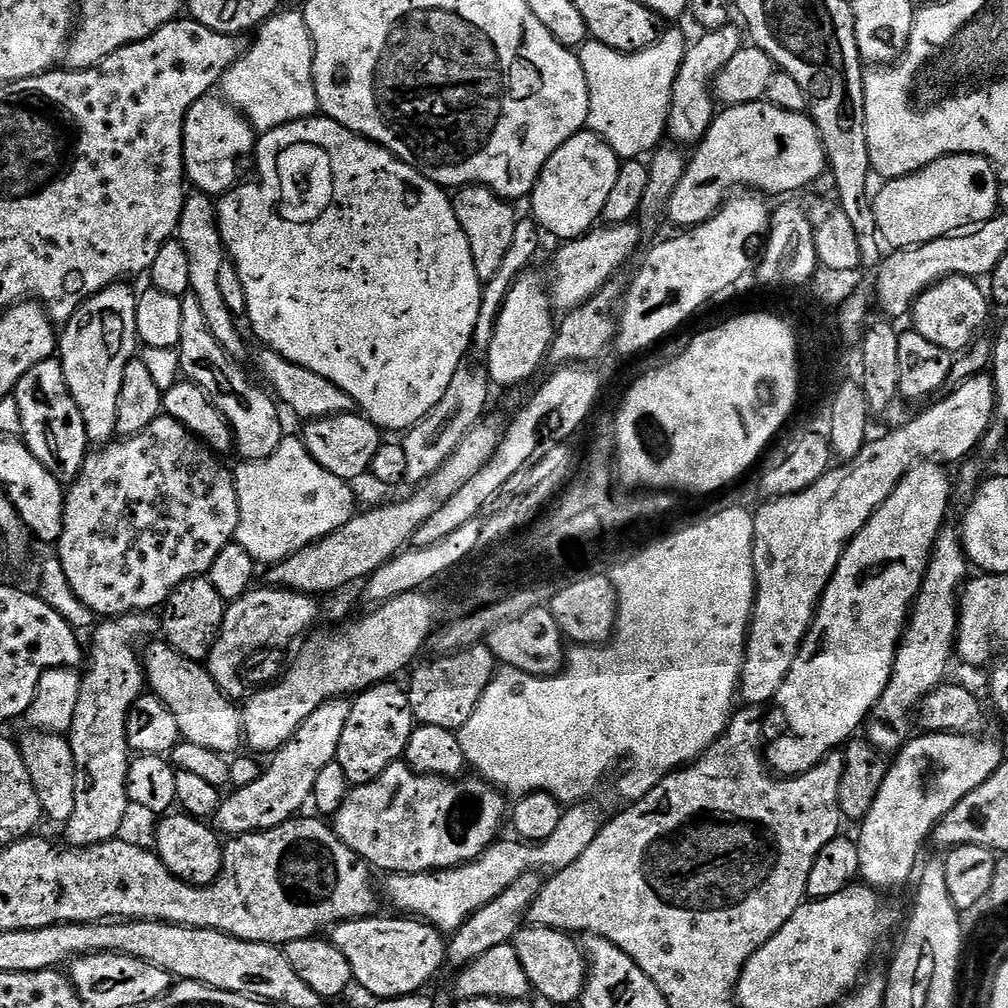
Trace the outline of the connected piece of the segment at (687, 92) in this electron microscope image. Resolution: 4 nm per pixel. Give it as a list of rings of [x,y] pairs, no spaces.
[[[729,26],[713,32],[704,32],[697,40],[693,39],[689,43],[688,52],[684,55],[684,61],[672,87],[672,107],[668,109],[667,135],[677,145],[696,146],[710,130],[712,119],[718,111],[718,104],[714,99],[716,75],[724,69],[726,62],[730,62],[730,58],[734,58],[734,54],[738,54],[738,50],[746,44],[741,29],[737,28]]]

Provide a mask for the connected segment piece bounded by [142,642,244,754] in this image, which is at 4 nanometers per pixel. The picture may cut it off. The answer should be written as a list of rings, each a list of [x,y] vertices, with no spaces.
[[[149,643],[148,653],[146,648],[142,656],[146,684],[170,710],[170,714],[178,718],[178,730],[181,737],[198,746],[206,746],[206,750],[225,754],[239,753],[244,735],[241,709],[237,705],[235,708],[232,705],[233,701],[220,691],[220,687],[212,680],[212,675],[208,673],[203,663],[187,660],[168,643],[159,643]]]

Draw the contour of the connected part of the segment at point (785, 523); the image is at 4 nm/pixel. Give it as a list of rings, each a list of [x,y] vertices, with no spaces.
[[[991,375],[971,376],[966,382],[955,385],[945,400],[937,399],[937,404],[929,403],[925,412],[917,414],[913,420],[905,422],[901,428],[888,432],[885,436],[869,439],[864,448],[853,460],[845,460],[839,466],[829,467],[818,482],[806,490],[789,496],[769,499],[754,512],[754,534],[752,535],[752,565],[756,571],[756,603],[752,606],[750,628],[753,633],[764,632],[767,628],[788,628],[789,649],[800,647],[805,631],[812,626],[812,617],[816,614],[818,601],[824,595],[826,586],[848,548],[855,538],[870,522],[870,518],[894,494],[898,482],[914,465],[921,462],[943,462],[952,464],[955,460],[964,462],[983,441],[988,429],[994,423],[996,415],[996,391]]]

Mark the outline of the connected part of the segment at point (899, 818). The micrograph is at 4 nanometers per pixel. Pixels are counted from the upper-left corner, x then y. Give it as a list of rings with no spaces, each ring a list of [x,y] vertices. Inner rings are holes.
[[[955,732],[916,734],[895,753],[882,782],[882,790],[878,790],[874,806],[870,806],[870,814],[866,814],[866,818],[858,824],[860,836],[858,835],[856,845],[863,883],[877,890],[885,890],[884,888],[900,888],[911,876],[913,879],[918,868],[916,859],[919,858],[924,843],[929,843],[932,829],[946,813],[954,810],[954,806],[962,798],[966,798],[966,794],[970,794],[970,790],[978,790],[978,786],[982,786],[982,782],[986,782],[986,778],[990,778],[990,774],[994,774],[994,770],[998,770],[998,766],[1005,763],[1003,746],[984,735]]]

